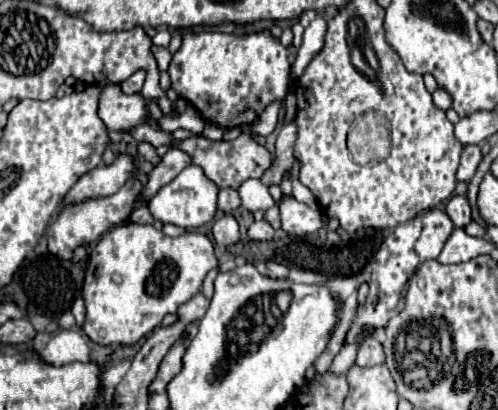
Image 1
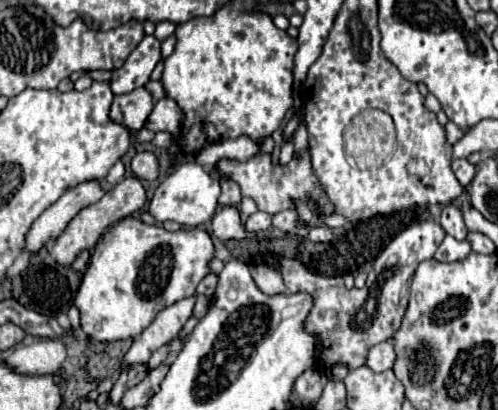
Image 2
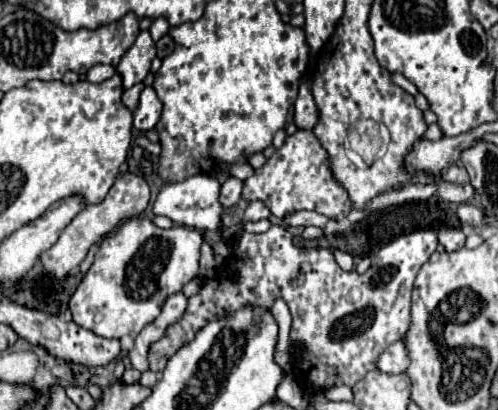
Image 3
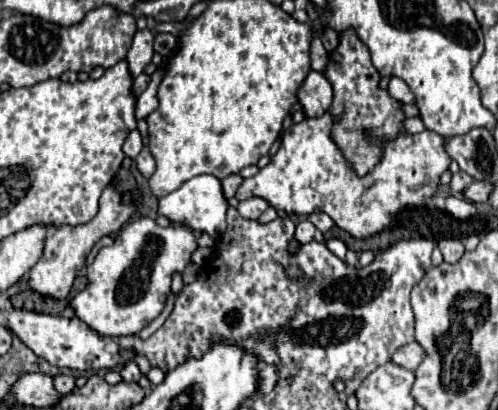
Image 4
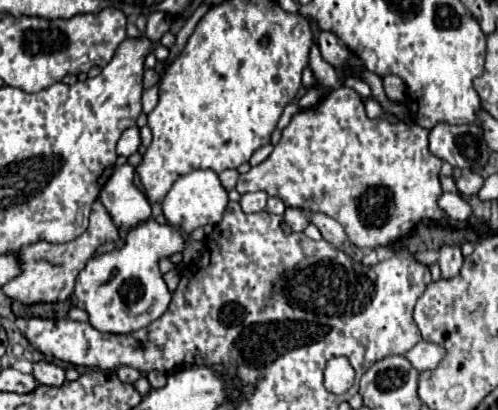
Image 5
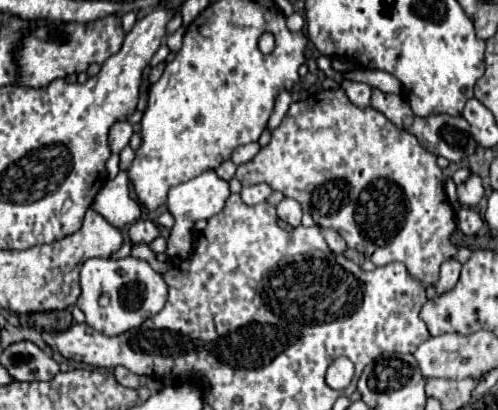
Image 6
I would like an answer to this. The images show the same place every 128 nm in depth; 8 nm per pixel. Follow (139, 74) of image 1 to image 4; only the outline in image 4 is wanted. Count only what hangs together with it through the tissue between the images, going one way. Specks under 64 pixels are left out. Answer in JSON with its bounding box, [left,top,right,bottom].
[128,30,154,78]

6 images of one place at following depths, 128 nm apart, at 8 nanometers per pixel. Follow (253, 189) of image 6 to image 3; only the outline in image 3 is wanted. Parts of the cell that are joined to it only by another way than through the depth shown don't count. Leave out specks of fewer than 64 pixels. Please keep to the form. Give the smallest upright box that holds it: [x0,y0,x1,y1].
[244,200,270,222]

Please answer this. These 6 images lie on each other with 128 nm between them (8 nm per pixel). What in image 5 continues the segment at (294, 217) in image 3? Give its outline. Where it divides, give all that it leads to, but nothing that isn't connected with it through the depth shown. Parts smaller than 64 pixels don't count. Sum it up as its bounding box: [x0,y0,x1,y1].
[310,214,346,248]

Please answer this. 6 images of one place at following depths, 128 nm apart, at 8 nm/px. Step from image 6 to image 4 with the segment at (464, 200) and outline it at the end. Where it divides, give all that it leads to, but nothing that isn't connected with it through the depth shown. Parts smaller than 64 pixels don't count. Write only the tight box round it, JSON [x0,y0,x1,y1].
[450,172,474,194]

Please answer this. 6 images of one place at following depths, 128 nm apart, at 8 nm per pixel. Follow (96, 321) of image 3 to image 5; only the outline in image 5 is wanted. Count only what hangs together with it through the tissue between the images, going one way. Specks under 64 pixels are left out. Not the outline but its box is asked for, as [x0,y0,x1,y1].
[76,218,184,334]

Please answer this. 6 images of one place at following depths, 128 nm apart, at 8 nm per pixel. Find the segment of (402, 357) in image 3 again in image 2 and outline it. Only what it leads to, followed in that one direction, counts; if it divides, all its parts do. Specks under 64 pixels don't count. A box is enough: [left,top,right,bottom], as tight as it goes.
[366,340,396,372]

